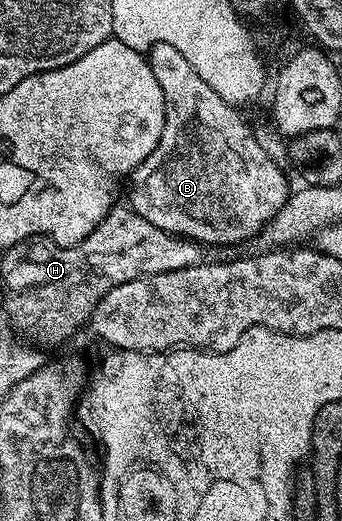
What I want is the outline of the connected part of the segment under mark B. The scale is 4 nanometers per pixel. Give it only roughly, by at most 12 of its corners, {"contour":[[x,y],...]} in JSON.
{"contour":[[173,44],[137,216],[211,248],[246,243],[287,174]]}

